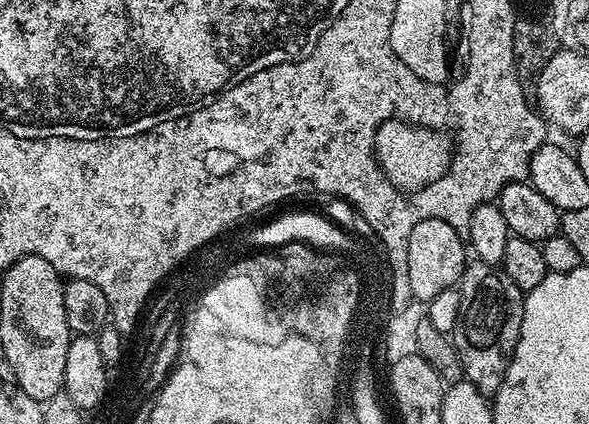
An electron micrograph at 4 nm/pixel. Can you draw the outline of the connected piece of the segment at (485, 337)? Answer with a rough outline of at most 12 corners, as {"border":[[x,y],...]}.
{"border":[[496,264],[461,274],[451,338],[464,380],[495,395],[525,306]]}

